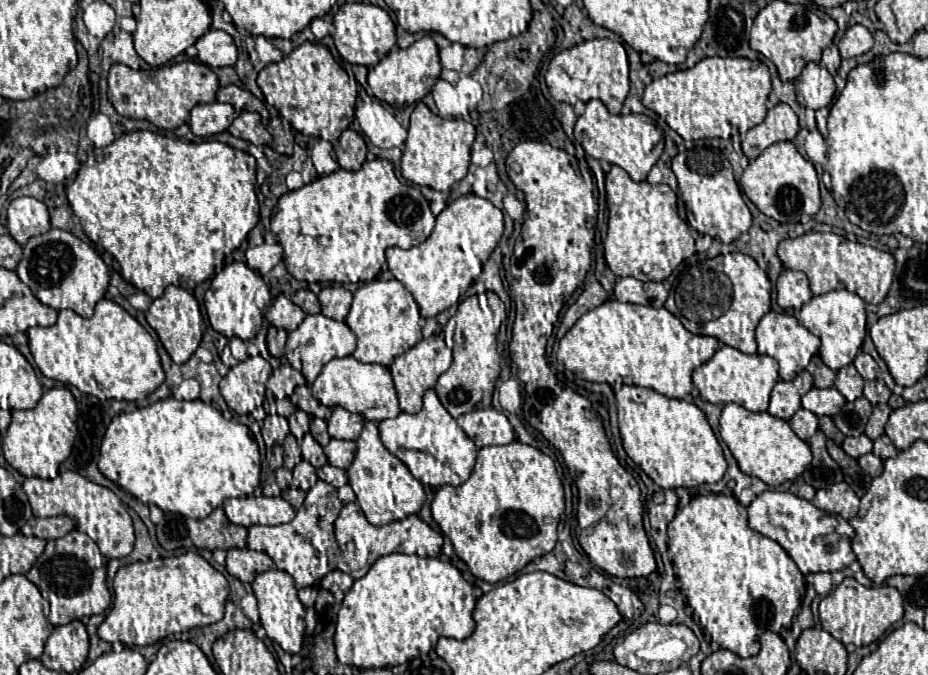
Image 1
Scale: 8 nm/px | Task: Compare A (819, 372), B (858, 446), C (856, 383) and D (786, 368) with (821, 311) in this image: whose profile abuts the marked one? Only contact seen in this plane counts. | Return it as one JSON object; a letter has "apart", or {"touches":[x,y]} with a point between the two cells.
{"A":{"touches":[825,364]},"B":"apart","C":{"touches":[844,366]},"D":{"touches":[810,332]}}

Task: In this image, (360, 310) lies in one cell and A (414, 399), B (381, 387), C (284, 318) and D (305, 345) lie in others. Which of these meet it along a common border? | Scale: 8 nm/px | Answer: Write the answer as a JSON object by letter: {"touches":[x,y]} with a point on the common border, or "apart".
{"A":{"touches":[404,352]},"B":{"touches":[369,363]},"C":"apart","D":{"touches":[353,335]}}

